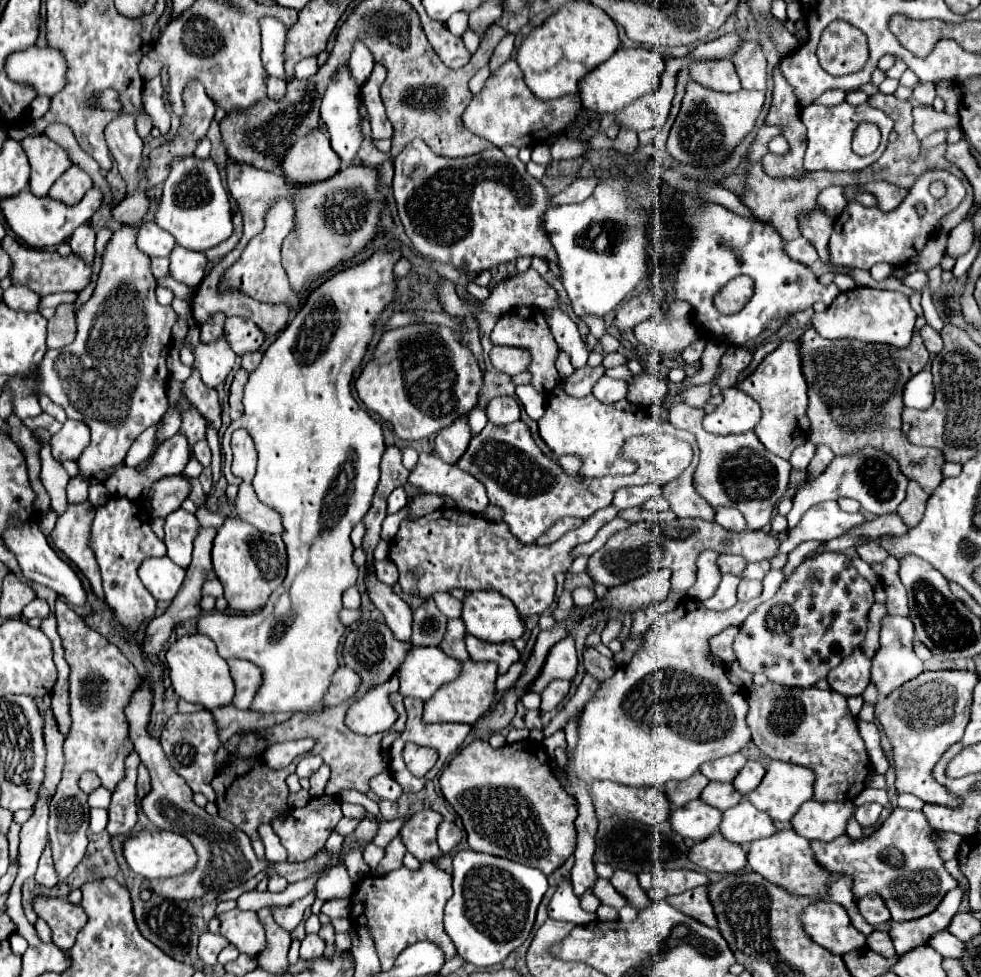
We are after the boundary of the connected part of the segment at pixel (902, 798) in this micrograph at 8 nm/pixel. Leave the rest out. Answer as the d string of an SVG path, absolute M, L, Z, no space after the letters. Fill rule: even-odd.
M899 795L899 807L901 809L921 809L925 803L915 795Z

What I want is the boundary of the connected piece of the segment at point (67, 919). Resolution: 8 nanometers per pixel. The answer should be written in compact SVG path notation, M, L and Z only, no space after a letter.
M37 895L33 901L37 917L45 919L53 931L53 943L65 951L75 945L77 933L85 927L87 915L81 905L67 901L65 897Z

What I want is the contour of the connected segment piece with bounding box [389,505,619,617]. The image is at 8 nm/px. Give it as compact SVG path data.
M615 505L603 507L585 519L581 527L541 547L535 543L519 543L503 521L493 523L457 509L457 525L453 525L451 519L445 519L445 511L439 509L419 519L405 519L389 543L389 559L399 569L399 583L405 593L429 599L433 593L449 591L451 587L463 591L495 589L513 601L519 615L541 615L555 599L555 573L567 571L573 563L573 549L579 543L591 541L617 513L619 509Z

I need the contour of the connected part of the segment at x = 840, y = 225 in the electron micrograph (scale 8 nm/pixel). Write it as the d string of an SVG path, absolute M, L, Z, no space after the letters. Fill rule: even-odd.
M929 171L925 173L925 179L919 179L913 185L907 199L891 213L875 207L863 207L859 203L849 203L841 213L841 219L839 217L835 219L833 235L829 239L829 261L831 265L845 265L859 269L871 269L875 263L889 263L893 267L905 265L935 235L935 223L943 215L953 211L963 201L963 197L965 197L965 187L957 177L953 177L947 171ZM935 181L945 183L947 191L943 197L931 195L929 187ZM919 203L925 207L923 215L917 211Z

